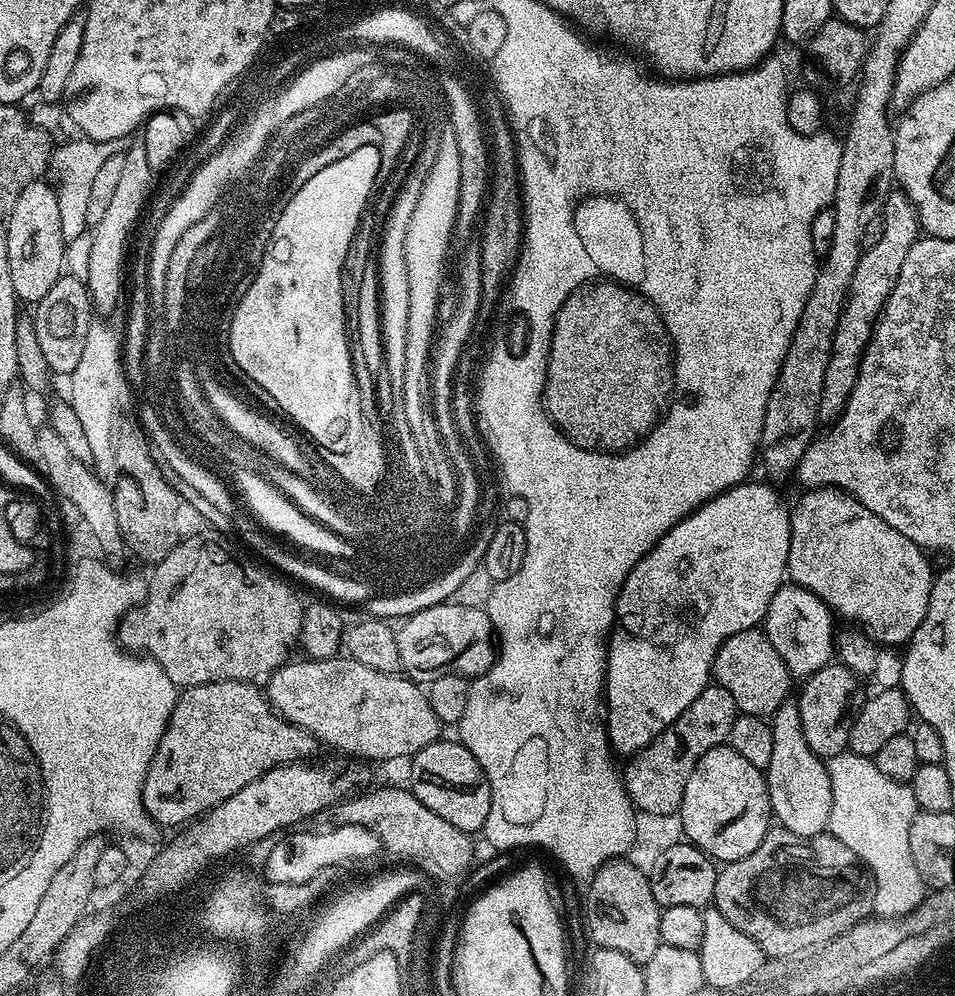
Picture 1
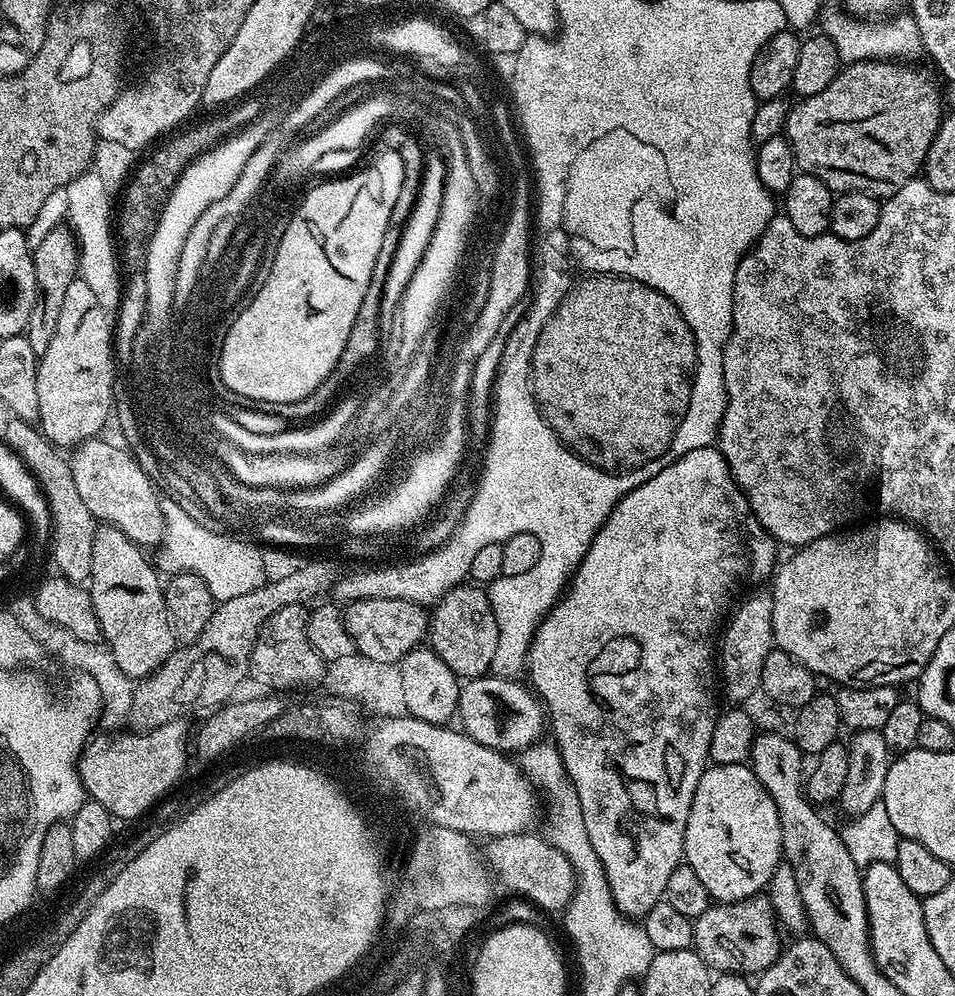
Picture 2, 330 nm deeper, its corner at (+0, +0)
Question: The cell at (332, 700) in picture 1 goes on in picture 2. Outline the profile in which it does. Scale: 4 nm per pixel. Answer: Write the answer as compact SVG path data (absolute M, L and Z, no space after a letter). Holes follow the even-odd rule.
M499 674L463 681L458 720L464 723L461 724L463 731L474 738L474 742L482 742L482 746L490 746L495 752L519 754L543 737L540 735L546 732L546 709L527 687L524 689L518 683L517 679Z

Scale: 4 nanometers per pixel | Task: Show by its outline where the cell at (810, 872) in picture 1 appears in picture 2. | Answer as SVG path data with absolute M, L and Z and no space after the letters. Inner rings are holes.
M757 894L733 904L716 902L695 917L692 929L694 951L708 963L713 973L759 974L779 958L782 943L780 932L776 929L776 912L766 897Z

